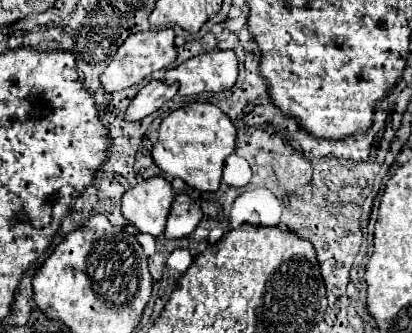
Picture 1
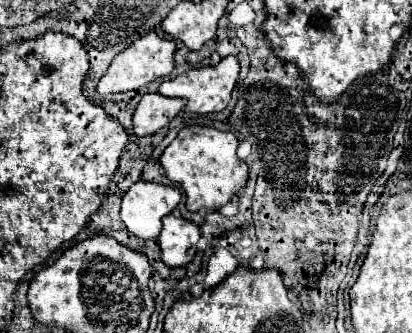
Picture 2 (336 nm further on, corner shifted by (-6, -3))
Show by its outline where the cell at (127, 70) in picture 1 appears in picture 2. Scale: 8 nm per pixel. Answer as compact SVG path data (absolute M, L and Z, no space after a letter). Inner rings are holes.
M150 32L142 36L140 40L132 42L124 52L120 52L106 74L98 82L98 92L100 94L114 94L114 92L128 92L128 90L138 90L144 84L164 78L174 70L174 52L176 52L176 42L160 38L156 32Z

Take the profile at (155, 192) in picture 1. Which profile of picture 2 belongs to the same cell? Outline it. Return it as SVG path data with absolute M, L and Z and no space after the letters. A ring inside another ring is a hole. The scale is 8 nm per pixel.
M138 180L122 196L122 222L138 238L156 238L162 230L162 218L180 202L176 186Z

